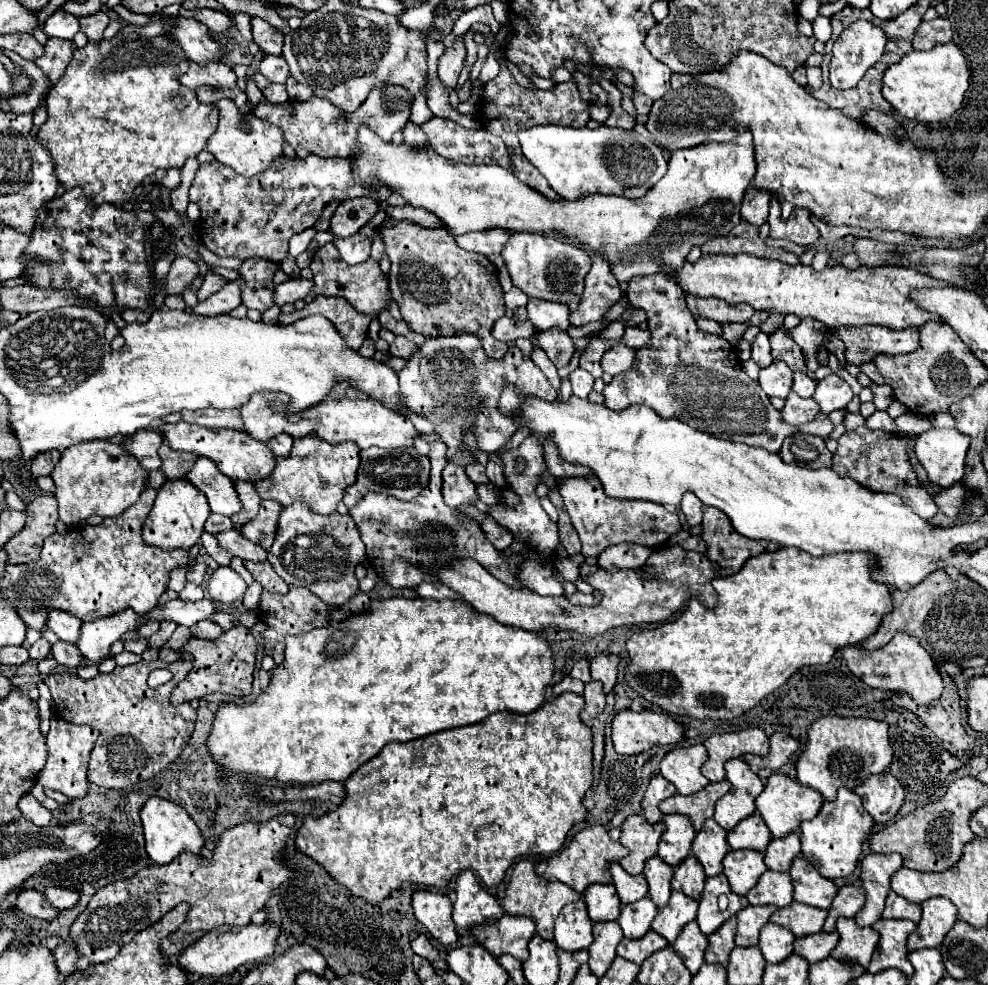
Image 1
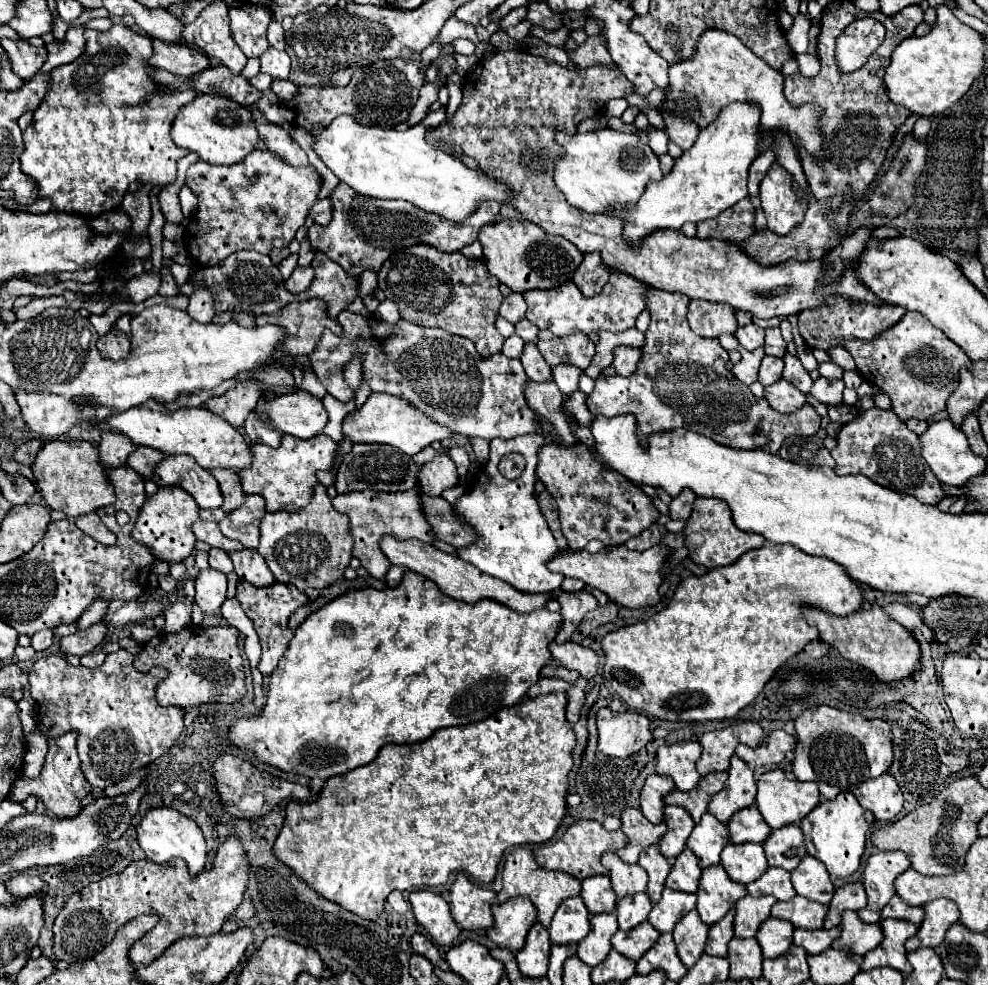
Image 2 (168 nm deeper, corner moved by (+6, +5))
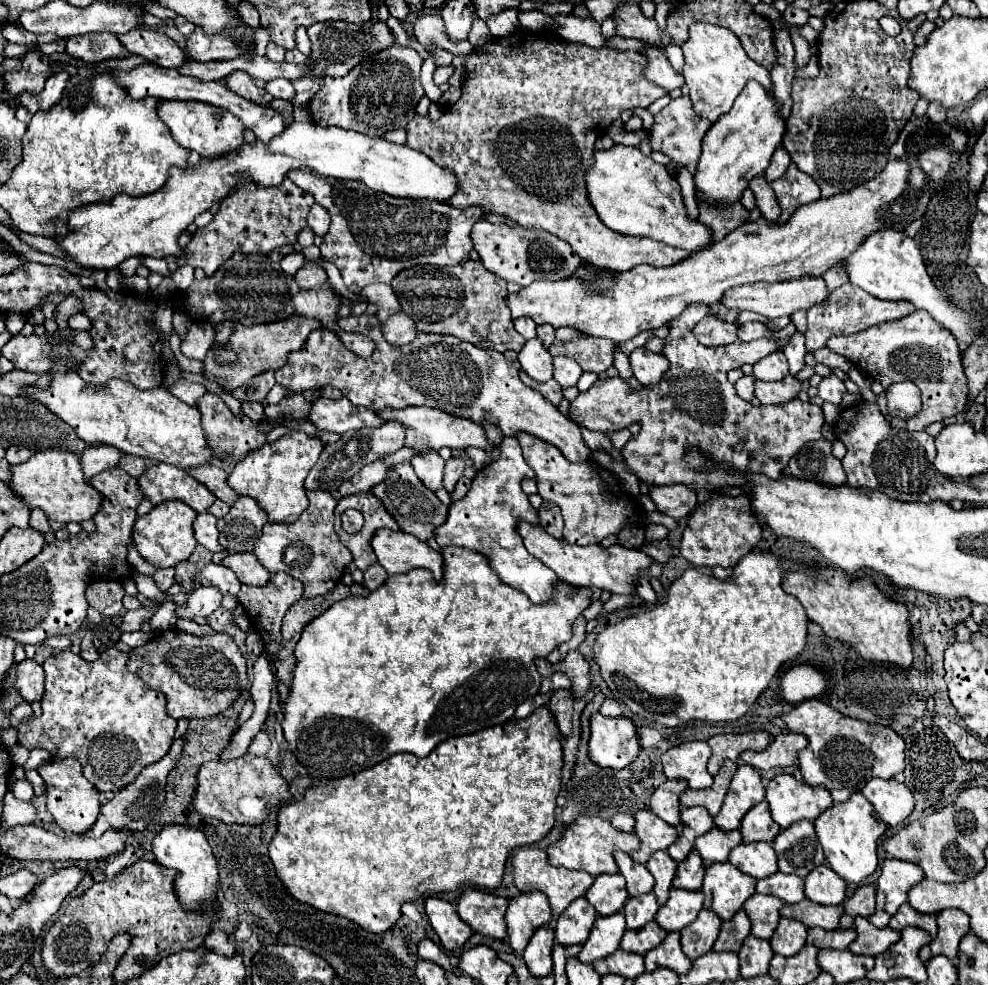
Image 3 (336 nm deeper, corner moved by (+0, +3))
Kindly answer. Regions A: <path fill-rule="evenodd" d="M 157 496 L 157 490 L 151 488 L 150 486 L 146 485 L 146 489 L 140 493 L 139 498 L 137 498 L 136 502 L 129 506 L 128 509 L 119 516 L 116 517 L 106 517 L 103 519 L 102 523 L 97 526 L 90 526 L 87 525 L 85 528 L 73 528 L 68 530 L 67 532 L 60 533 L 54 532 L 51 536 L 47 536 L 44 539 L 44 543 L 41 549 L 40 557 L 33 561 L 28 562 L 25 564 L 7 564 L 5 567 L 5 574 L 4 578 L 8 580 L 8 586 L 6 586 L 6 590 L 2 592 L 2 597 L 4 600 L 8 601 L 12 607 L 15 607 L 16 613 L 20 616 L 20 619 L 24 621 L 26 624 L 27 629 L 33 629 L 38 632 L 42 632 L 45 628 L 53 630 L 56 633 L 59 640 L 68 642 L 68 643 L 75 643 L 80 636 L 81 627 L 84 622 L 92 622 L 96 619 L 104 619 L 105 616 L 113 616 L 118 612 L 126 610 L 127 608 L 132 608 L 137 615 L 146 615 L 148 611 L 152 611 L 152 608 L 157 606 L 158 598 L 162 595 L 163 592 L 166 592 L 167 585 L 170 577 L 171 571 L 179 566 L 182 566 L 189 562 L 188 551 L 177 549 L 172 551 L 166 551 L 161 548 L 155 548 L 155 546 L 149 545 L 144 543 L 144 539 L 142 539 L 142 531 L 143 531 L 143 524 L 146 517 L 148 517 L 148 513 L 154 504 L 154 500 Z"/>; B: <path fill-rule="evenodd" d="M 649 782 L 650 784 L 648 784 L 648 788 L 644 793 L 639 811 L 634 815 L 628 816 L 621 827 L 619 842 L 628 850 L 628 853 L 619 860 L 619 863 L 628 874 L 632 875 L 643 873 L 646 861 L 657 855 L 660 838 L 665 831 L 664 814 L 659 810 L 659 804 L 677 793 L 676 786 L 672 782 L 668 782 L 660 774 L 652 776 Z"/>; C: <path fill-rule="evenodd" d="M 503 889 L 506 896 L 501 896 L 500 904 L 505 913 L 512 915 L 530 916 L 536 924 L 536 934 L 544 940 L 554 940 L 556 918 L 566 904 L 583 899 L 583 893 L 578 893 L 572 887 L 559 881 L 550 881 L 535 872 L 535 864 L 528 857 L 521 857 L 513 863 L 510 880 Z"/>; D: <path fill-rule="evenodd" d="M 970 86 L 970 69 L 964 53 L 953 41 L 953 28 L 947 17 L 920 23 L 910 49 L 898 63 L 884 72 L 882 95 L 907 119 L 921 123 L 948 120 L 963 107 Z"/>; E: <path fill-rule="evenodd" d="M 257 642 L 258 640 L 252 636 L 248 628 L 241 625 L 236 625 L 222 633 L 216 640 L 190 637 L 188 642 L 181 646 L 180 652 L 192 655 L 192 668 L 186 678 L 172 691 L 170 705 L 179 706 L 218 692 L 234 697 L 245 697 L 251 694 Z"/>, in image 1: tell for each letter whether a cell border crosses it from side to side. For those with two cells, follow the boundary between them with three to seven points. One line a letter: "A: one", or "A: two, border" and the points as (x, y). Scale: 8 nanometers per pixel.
A: two, border (82, 623), (75, 615), (67, 611), (53, 609), (47, 615), (47, 627)
B: two, border (639, 810), (650, 823), (662, 821)
C: one
D: two, border (952, 41), (937, 43), (926, 50), (910, 48)
E: one

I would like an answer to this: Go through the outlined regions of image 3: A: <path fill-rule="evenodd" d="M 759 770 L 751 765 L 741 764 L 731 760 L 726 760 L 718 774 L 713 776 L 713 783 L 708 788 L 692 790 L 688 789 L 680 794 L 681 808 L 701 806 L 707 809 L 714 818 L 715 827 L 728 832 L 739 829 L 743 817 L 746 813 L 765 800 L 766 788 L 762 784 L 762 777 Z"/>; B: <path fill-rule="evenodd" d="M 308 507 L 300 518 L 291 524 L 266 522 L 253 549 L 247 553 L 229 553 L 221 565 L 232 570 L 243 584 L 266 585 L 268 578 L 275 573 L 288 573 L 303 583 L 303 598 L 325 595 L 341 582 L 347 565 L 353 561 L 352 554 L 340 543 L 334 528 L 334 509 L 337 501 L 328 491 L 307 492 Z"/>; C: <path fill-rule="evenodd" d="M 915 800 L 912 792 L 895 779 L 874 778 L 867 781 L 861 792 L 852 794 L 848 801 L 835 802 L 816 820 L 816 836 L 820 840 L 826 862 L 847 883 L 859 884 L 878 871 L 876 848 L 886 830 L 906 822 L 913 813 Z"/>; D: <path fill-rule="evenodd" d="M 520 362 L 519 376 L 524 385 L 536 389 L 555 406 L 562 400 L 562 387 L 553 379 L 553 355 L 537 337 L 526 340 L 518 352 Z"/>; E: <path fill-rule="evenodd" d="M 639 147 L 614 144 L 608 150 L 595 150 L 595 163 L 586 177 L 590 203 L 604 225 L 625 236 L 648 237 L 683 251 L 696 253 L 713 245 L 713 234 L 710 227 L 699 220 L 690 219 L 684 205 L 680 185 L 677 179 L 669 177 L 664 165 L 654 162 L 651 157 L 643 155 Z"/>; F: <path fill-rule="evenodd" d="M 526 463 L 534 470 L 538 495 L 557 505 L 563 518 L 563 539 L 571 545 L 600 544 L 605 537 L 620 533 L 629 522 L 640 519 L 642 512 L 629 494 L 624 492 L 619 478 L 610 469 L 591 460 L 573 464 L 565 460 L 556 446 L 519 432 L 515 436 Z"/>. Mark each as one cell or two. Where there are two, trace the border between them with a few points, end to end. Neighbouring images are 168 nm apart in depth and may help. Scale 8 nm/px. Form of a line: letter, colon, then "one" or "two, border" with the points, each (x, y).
A: two, border (740, 763), (729, 782), (729, 787), (721, 807), (713, 817)
B: two, border (253, 551), (255, 558), (270, 576)
C: two, border (861, 791), (861, 794), (872, 805), (875, 813), (888, 826)
D: two, border (521, 370), (524, 370), (540, 382), (552, 378)
E: one
F: one

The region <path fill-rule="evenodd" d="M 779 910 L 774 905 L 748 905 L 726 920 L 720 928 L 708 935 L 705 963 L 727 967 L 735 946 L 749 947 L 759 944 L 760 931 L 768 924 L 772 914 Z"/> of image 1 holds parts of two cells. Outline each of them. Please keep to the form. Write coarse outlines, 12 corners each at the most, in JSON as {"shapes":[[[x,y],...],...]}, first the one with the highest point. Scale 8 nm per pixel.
{"shapes":[[[748,905],[737,916],[735,946],[759,944],[774,905]],[[737,916],[708,935],[705,963],[727,967]]]}

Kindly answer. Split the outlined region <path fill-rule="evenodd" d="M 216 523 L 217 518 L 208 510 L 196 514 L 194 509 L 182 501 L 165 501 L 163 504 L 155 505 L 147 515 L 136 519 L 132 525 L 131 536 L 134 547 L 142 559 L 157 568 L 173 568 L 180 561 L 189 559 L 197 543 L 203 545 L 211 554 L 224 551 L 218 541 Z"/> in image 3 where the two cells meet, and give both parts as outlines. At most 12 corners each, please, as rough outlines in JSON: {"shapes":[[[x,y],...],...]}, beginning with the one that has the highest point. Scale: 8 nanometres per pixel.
{"shapes":[[[165,501],[134,522],[140,557],[157,568],[189,559],[197,514]],[[197,514],[193,533],[211,554],[224,551],[218,541],[217,518]]]}

